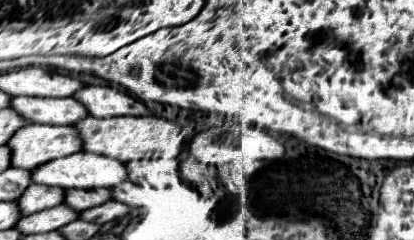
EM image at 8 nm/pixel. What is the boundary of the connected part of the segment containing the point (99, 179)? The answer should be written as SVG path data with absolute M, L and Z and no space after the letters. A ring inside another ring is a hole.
M71 154L69 158L57 158L57 162L49 162L45 166L39 166L33 170L33 182L35 184L45 184L45 186L55 186L55 184L85 184L85 186L61 186L61 188L113 188L121 182L129 180L129 170L123 162L117 162L109 156L99 156L99 154Z

